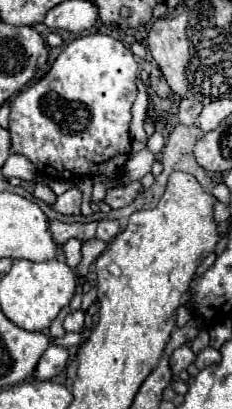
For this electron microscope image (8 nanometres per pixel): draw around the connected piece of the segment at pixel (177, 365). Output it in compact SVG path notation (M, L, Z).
M183 345L183 347L179 347L179 349L173 351L173 355L171 355L171 359L169 359L169 365L171 365L173 373L179 375L179 373L181 373L183 369L187 369L193 361L195 361L195 353L193 353L187 345Z

